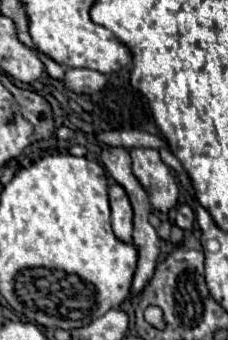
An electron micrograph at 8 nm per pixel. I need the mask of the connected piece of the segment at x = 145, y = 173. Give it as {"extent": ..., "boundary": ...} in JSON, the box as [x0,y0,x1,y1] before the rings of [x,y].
{"extent":[132,148,178,212],"boundary":[[[132,148],[132,168],[140,184],[146,188],[150,196],[150,204],[168,212],[178,202],[178,184],[172,170],[162,162],[160,152],[152,148]]]}

